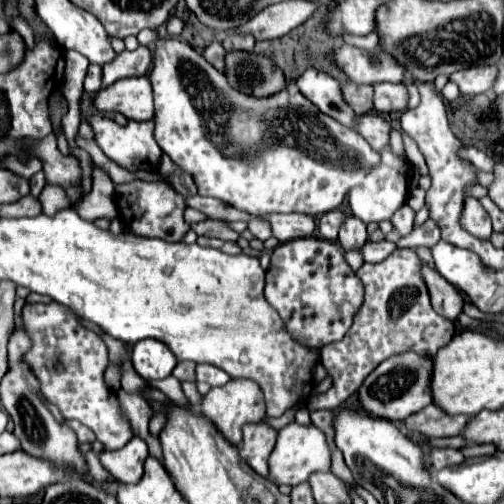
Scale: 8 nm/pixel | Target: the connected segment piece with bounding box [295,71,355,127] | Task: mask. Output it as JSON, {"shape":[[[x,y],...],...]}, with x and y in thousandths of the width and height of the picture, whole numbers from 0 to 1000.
{"shape":[[[605,141],[589,153],[589,177],[617,204],[625,204],[645,228],[661,232],[685,252],[696,252],[704,240],[704,224],[681,200],[673,181],[673,161],[641,141]]]}

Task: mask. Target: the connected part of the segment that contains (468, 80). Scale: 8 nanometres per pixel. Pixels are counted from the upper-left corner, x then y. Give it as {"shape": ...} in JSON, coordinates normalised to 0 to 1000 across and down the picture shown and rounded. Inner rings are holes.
{"shape":[[[962,129],[962,133],[931,133],[923,141],[907,141],[895,149],[895,161],[903,161],[919,188],[950,188],[966,185],[986,153],[986,129]]]}

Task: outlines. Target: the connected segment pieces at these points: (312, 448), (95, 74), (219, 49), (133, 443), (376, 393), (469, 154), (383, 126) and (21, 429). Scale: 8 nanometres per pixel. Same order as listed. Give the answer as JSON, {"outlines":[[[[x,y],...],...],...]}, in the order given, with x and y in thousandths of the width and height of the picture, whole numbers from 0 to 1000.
{"outlines":[[[[581,835],[550,855],[550,879],[534,907],[534,950],[542,958],[593,962],[609,954],[625,935],[653,931],[657,931],[657,891],[637,851],[629,851],[625,843],[593,843]]],[[[181,125],[173,153],[169,153],[169,181],[181,185],[181,181],[196,181],[196,177],[200,177],[200,133]]],[[[427,77],[427,81],[407,97],[407,117],[411,117],[423,133],[431,133],[435,141],[446,141],[442,113],[446,113],[446,97],[442,97],[442,89]]],[[[264,867],[232,895],[204,895],[200,919],[236,958],[272,958],[284,942],[284,919],[292,907],[292,879],[280,867]]],[[[804,696],[760,716],[712,768],[712,800],[716,808],[748,827],[772,835],[800,835],[812,823],[835,815],[851,800],[859,800],[855,784],[855,752],[859,752],[859,708],[831,704],[823,696]]],[[[915,292],[911,308],[923,312],[923,315],[931,315],[935,323],[942,323],[942,331],[950,331],[958,339],[974,339],[978,335],[978,319],[958,300],[950,300],[942,292]]],[[[724,224],[716,232],[708,232],[708,244],[700,248],[700,256],[740,292],[740,296],[760,296],[772,284],[772,244],[744,224]]],[[[46,645],[26,649],[26,657],[18,661],[18,688],[14,692],[18,692],[18,736],[10,740],[10,748],[2,756],[2,804],[22,823],[26,839],[30,839],[26,859],[42,875],[42,891],[54,895],[58,903],[97,911],[113,923],[137,919],[153,931],[157,927],[165,931],[169,915],[153,891],[149,859],[137,847],[125,847],[129,831],[113,815],[113,808],[105,808],[101,800],[93,804],[89,788],[81,784],[81,768],[73,760],[73,748],[65,744],[62,728],[50,720],[50,696],[58,696],[58,661],[50,657]]]]}

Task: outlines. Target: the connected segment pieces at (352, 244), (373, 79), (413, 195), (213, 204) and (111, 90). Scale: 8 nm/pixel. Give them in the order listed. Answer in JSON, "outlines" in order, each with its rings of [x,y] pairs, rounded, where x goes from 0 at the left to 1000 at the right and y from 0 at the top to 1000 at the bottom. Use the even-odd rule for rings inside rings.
{"outlines":[[[[688,431],[673,458],[673,482],[681,494],[712,494],[728,478],[728,446],[708,431]]],[[[681,89],[669,101],[661,101],[657,113],[700,165],[796,165],[804,153],[804,133],[792,133],[788,117],[780,117],[780,109],[768,109],[768,101],[756,89],[748,89],[744,117],[732,101],[692,89]]],[[[821,373],[813,379],[806,403],[823,419],[831,419],[843,405],[843,377]]],[[[383,387],[375,395],[367,395],[367,403],[383,415],[403,419],[411,431],[419,435],[435,435],[435,438],[494,438],[498,427],[470,419],[446,403],[438,403],[435,395],[415,395],[415,391],[399,391],[399,387]]],[[[292,153],[240,157],[204,173],[188,192],[196,220],[232,220],[264,240],[300,240],[308,232],[300,165]]]]}

